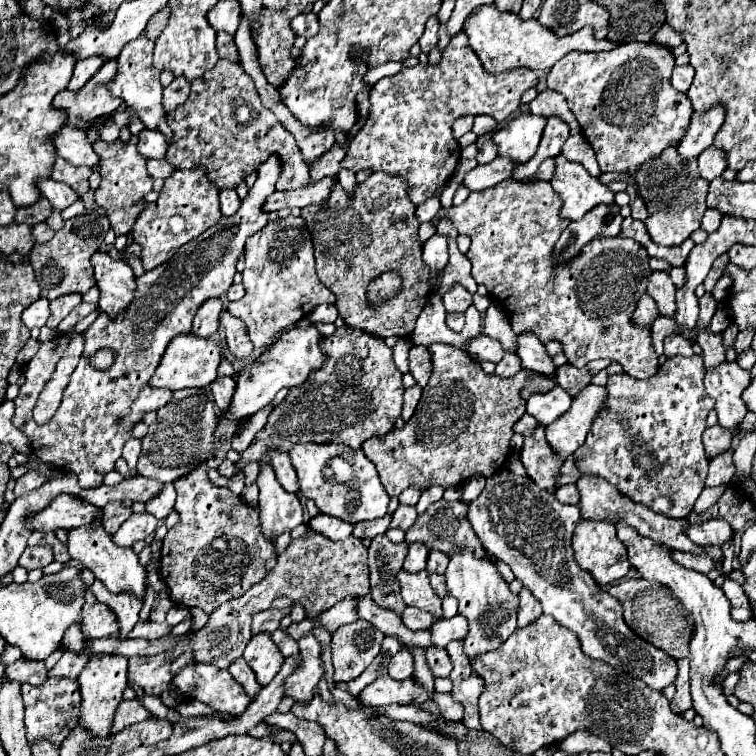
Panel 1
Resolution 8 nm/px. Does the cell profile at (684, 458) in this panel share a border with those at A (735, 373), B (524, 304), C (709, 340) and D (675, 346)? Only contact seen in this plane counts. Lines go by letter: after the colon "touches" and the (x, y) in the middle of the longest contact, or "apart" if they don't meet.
A: touches (706, 392)
B: touches (641, 378)
C: touches (702, 362)
D: touches (680, 354)

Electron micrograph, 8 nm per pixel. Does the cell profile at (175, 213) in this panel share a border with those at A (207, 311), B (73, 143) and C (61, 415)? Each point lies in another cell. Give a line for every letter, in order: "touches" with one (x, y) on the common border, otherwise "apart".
A: apart
B: apart
C: touches (184, 244)

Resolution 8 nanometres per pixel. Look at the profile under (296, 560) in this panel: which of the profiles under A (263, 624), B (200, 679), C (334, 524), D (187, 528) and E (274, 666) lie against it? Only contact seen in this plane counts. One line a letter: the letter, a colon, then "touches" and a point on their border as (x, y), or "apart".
A: touches (253, 617)
B: touches (210, 664)
C: touches (327, 537)
D: touches (248, 588)
E: touches (245, 646)

